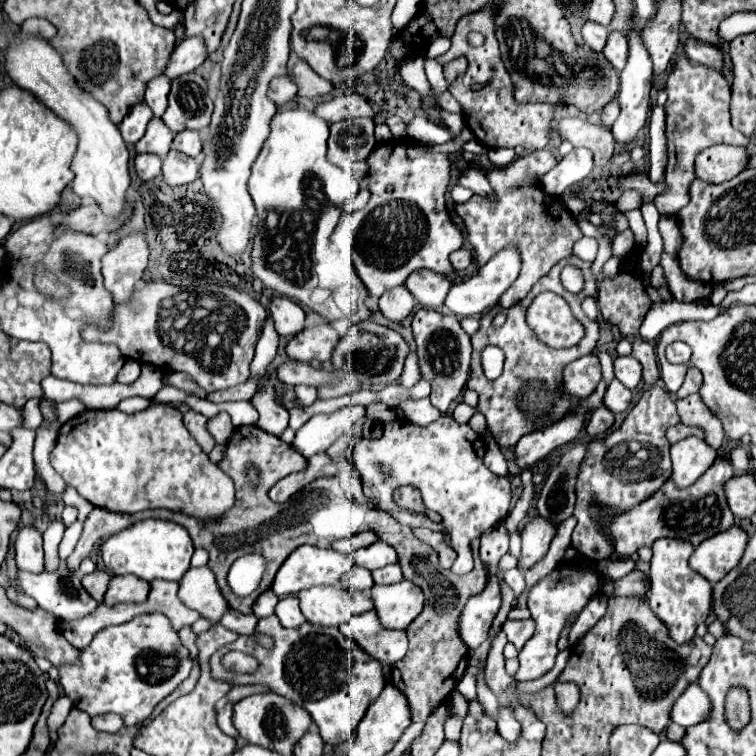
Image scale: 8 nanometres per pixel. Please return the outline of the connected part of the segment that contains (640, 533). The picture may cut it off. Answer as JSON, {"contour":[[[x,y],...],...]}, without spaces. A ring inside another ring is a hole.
{"contour":[[[716,457],[708,471],[696,483],[692,483],[692,487],[680,489],[676,487],[676,483],[672,483],[672,479],[668,479],[664,487],[656,491],[656,495],[650,495],[648,499],[640,501],[636,507],[632,507],[632,511],[608,513],[608,509],[604,509],[602,505],[592,503],[589,512],[594,521],[600,523],[600,529],[612,540],[614,555],[618,559],[632,557],[640,547],[650,547],[660,537],[678,537],[698,547],[704,539],[734,525],[734,515],[724,495],[724,483],[734,475],[734,469],[730,469],[732,467],[728,459]]]}

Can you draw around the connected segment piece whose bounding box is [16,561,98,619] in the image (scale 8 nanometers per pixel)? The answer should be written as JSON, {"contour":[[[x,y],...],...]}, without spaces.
{"contour":[[[60,561],[60,567],[56,571],[42,571],[38,575],[28,573],[28,571],[18,571],[16,573],[18,589],[22,589],[28,597],[32,597],[40,609],[52,613],[58,619],[78,619],[96,609],[96,601],[86,593],[86,589],[80,583],[80,575],[76,571],[70,571],[66,567],[66,561]]]}

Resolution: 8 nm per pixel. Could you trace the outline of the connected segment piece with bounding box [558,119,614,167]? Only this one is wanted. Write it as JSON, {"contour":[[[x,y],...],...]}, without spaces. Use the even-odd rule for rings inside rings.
{"contour":[[[562,119],[558,125],[558,131],[560,131],[562,139],[568,139],[574,147],[588,147],[594,153],[594,165],[596,167],[602,167],[610,161],[612,151],[614,151],[614,137],[606,127],[592,125],[592,123],[586,123],[582,119]]]}

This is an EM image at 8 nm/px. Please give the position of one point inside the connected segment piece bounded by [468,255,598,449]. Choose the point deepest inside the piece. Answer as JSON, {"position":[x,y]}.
{"position":[529,395]}

